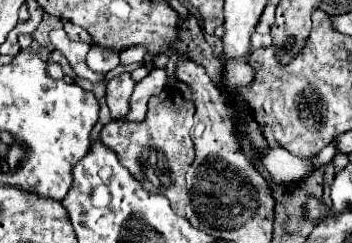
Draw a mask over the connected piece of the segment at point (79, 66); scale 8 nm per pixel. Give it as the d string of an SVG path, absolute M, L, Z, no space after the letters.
M63 28L51 30L49 36L51 36L53 48L57 48L57 50L67 58L67 62L71 64L71 68L75 70L77 76L87 78L87 80L91 80L91 82L99 82L99 80L103 78L103 76L91 72L91 70L87 68L87 64L85 64L85 56L87 56L87 52L89 52L89 44L85 44L85 42L73 42L73 40L65 34Z

